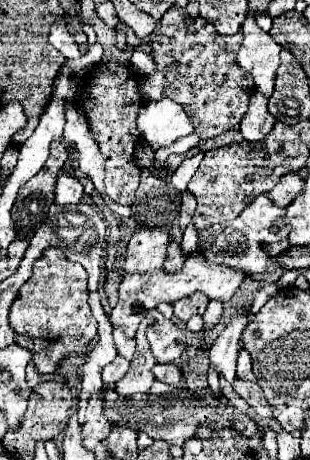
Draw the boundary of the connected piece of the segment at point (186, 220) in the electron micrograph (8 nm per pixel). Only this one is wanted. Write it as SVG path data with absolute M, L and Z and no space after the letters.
M185 191L183 193L183 205L181 205L181 217L179 217L179 225L181 225L181 229L185 229L189 223L191 223L191 217L193 217L193 213L195 213L195 207L197 207L197 199L189 193L189 191Z

